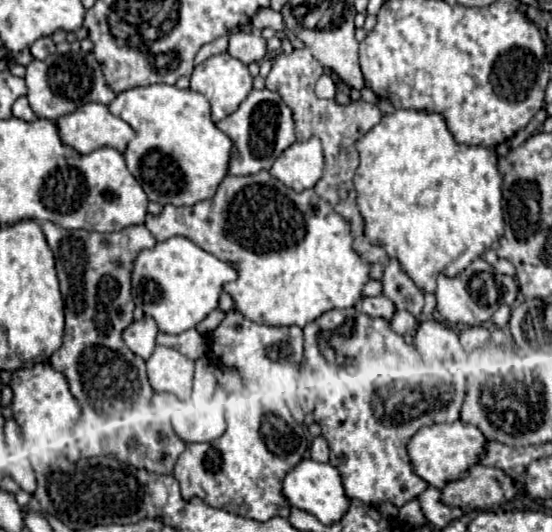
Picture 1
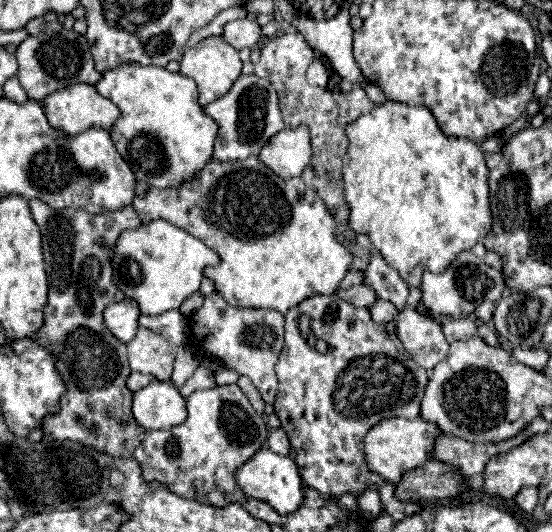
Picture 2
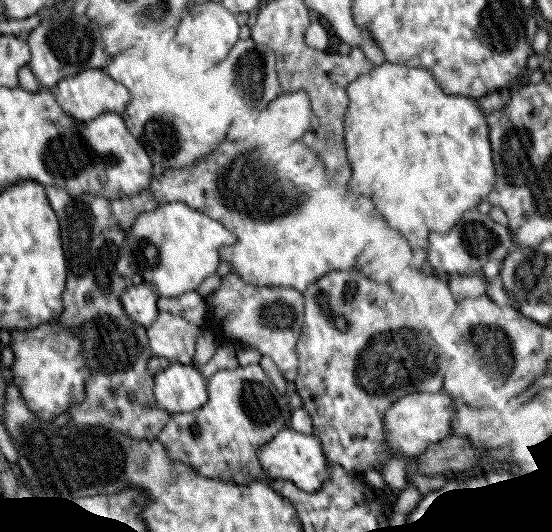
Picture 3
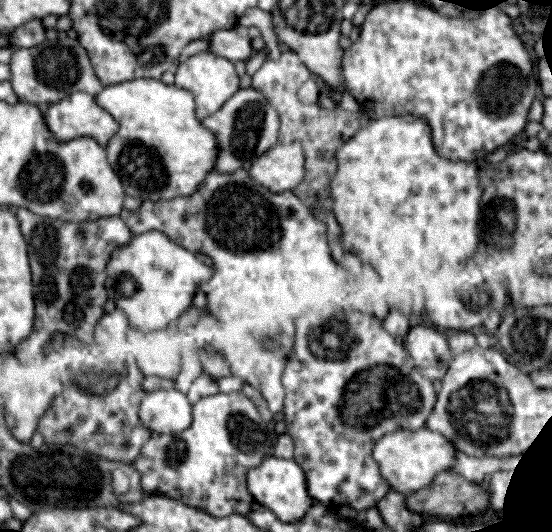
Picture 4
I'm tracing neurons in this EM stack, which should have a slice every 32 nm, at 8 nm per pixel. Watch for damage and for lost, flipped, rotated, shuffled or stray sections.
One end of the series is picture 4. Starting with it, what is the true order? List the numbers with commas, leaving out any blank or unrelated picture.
4, 1, 2, 3

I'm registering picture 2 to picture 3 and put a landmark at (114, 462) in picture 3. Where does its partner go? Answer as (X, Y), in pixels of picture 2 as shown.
(89, 477)

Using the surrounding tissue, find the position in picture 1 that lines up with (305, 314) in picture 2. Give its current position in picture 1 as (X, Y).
(322, 327)

